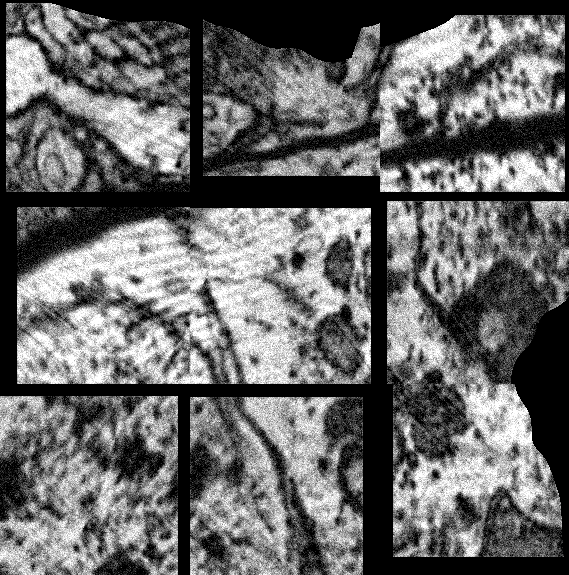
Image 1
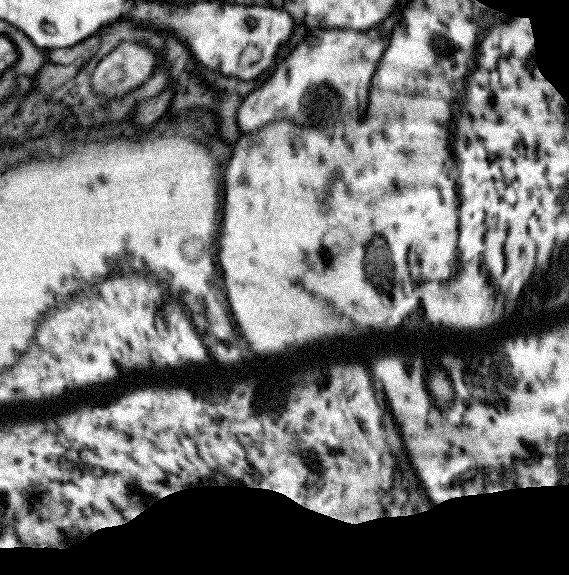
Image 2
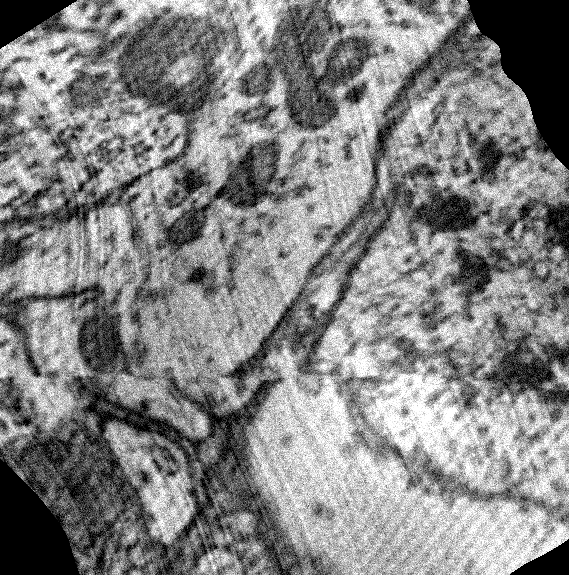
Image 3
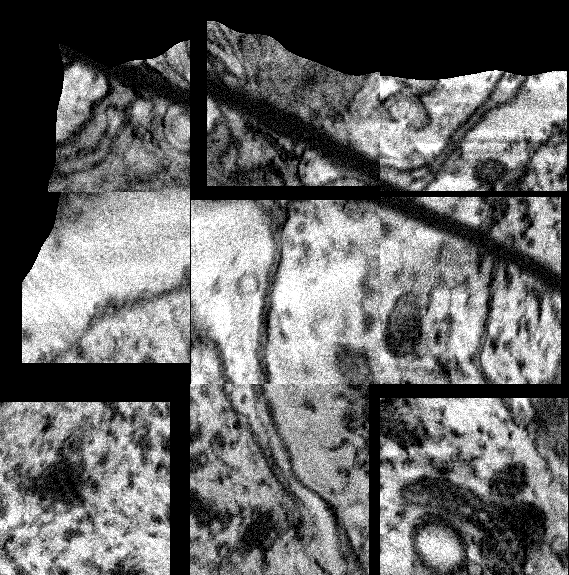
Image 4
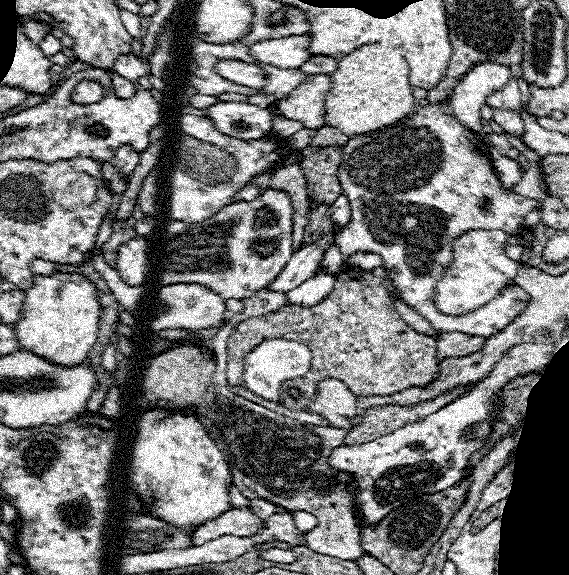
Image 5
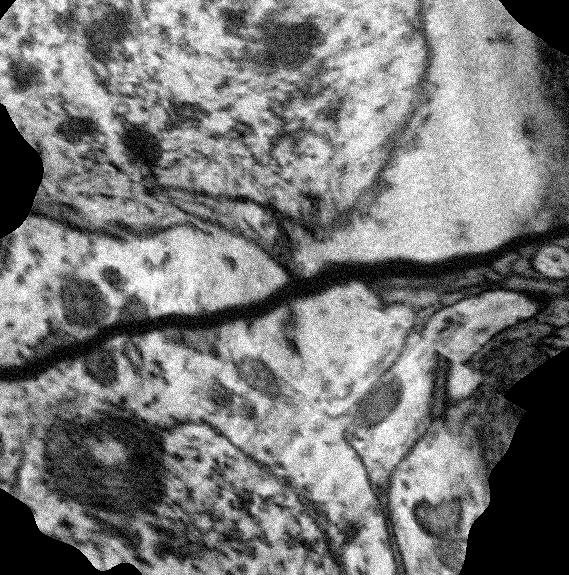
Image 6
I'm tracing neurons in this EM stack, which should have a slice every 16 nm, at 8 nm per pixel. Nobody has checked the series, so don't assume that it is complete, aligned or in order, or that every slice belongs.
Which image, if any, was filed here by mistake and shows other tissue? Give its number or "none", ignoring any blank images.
5

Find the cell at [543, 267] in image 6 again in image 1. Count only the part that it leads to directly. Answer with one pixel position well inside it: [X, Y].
[62, 162]

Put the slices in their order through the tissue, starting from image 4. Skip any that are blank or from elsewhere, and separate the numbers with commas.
4, 1, 2, 3, 6

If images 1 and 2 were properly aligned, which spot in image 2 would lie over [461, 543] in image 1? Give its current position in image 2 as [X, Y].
[535, 476]

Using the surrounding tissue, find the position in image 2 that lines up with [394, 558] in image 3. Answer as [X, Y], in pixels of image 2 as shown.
[15, 214]

